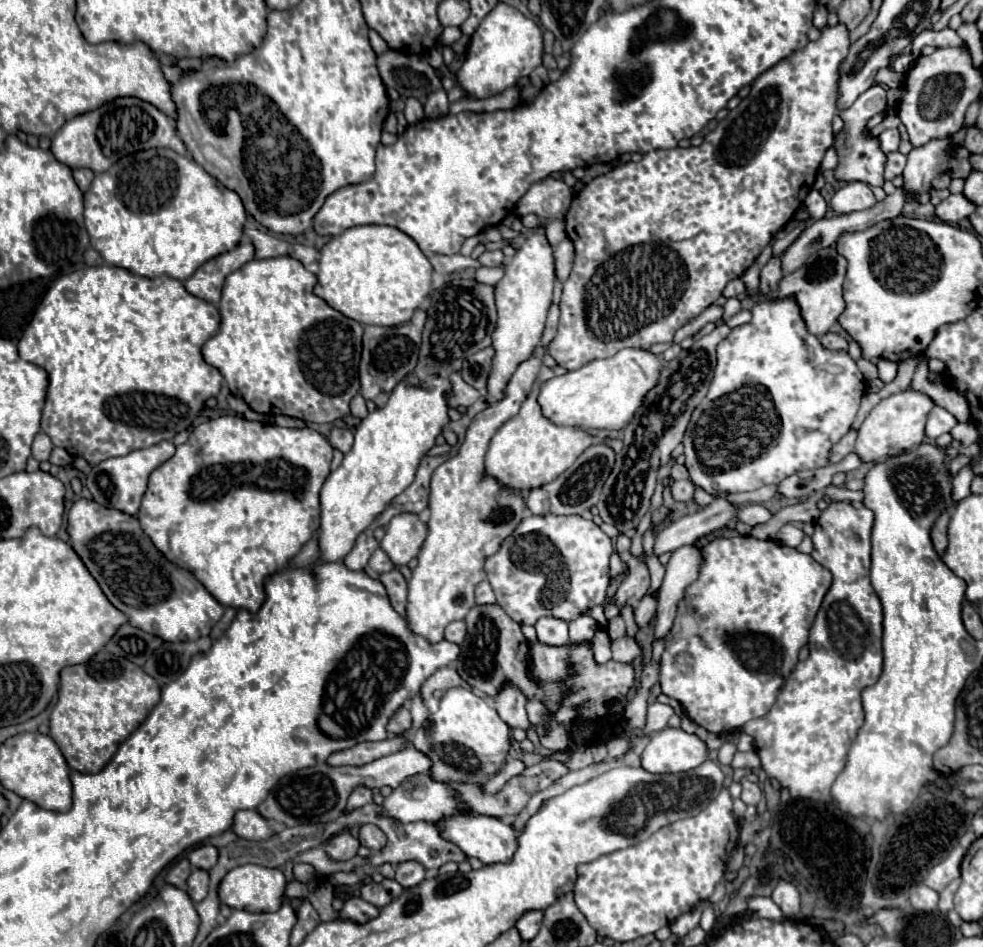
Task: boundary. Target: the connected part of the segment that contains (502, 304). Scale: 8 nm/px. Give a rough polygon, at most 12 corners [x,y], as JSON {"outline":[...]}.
{"outline":[[536,229],[506,261],[494,297],[486,403],[540,343],[554,289]]}

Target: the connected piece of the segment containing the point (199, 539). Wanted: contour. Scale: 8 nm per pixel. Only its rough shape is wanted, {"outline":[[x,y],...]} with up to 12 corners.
{"outline":[[224,415],[150,475],[138,521],[256,613],[320,525],[334,449]]}

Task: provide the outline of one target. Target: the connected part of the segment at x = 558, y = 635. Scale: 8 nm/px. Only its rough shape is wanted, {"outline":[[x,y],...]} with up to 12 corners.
{"outline":[[556,617],[536,621],[538,641],[564,645],[568,625]]}

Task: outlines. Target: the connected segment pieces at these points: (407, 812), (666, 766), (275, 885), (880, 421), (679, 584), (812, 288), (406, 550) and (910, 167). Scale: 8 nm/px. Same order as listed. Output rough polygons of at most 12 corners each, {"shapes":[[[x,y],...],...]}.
{"shapes":[[[408,777],[384,799],[402,823],[438,823],[460,813],[452,789]],[[666,727],[642,753],[650,773],[680,773],[708,759],[704,741]],[[240,865],[218,897],[230,909],[276,911],[286,879],[278,869]],[[914,391],[882,399],[854,453],[884,461],[924,441],[932,401]],[[702,547],[672,553],[658,591],[654,633],[670,631],[686,585],[698,579]],[[814,253],[780,281],[812,335],[828,333],[844,311],[846,259]],[[400,513],[380,547],[400,569],[418,557],[426,525]],[[950,139],[908,153],[904,185],[918,201],[948,169]]]}

